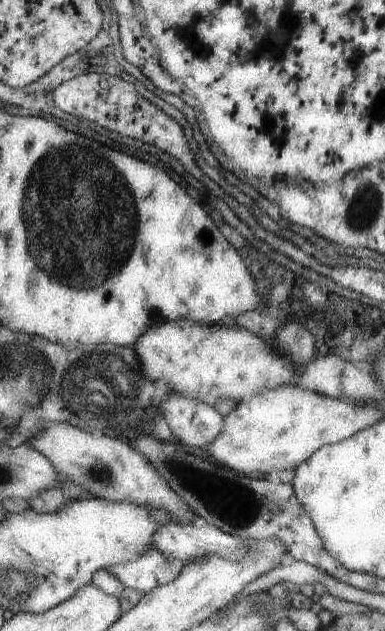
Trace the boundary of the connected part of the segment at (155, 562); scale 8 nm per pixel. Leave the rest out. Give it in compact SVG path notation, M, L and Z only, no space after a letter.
M152 547L140 558L106 569L124 587L146 593L155 586L165 585L176 579L184 564L178 560L167 560Z

